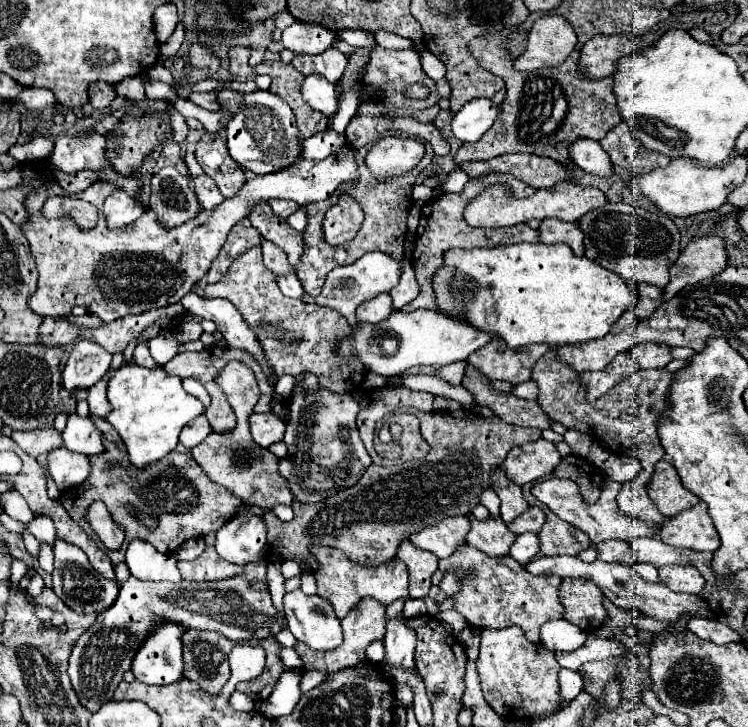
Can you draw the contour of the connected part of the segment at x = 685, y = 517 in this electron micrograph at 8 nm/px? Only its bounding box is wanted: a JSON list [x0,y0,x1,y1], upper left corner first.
[660,502,720,552]

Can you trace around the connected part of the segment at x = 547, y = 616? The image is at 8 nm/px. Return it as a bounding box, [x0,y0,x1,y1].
[438,544,564,642]

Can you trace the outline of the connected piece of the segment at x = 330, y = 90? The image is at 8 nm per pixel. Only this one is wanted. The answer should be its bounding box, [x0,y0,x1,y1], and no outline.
[302,74,338,118]

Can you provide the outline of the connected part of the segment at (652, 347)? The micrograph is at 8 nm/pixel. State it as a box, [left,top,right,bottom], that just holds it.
[630,344,672,368]

